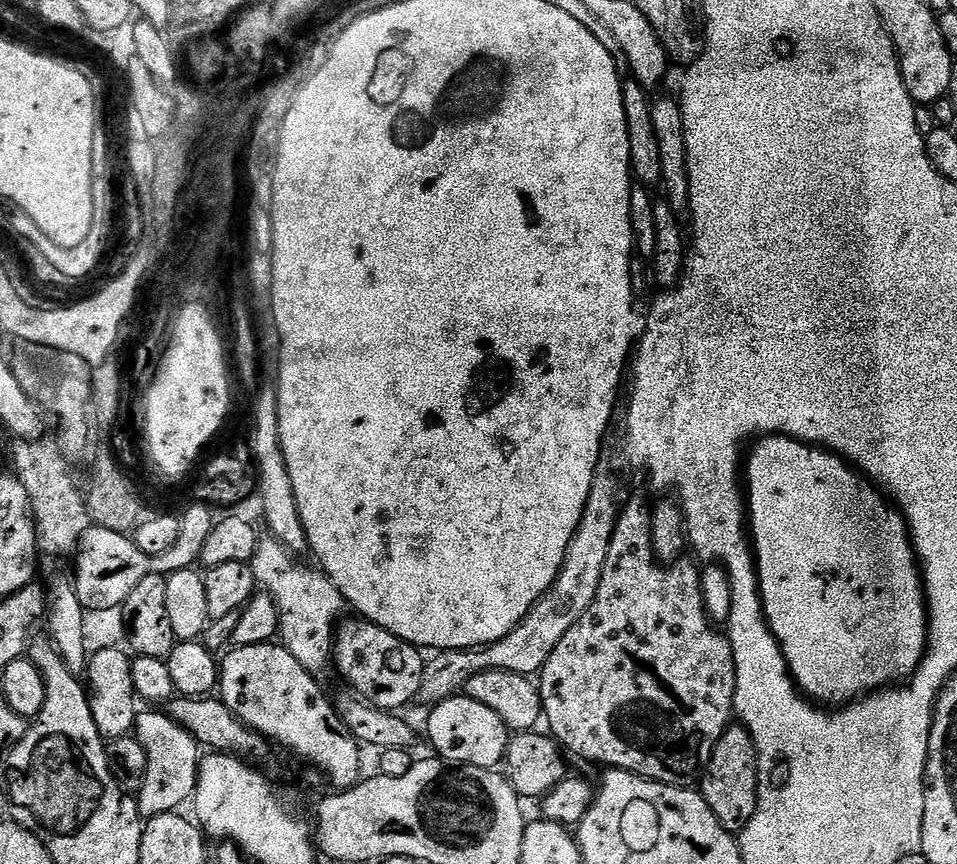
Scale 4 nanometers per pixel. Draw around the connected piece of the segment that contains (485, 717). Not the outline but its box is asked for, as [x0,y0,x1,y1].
[428,694,510,769]

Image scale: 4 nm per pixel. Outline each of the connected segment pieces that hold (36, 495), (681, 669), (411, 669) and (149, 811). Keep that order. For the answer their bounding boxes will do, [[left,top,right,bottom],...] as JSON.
[[14,436,92,555],[538,496,736,788],[334,618,426,710],[134,711,202,818]]

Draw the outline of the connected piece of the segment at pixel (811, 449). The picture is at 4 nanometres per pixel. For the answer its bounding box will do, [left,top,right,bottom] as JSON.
[746,434,928,706]

